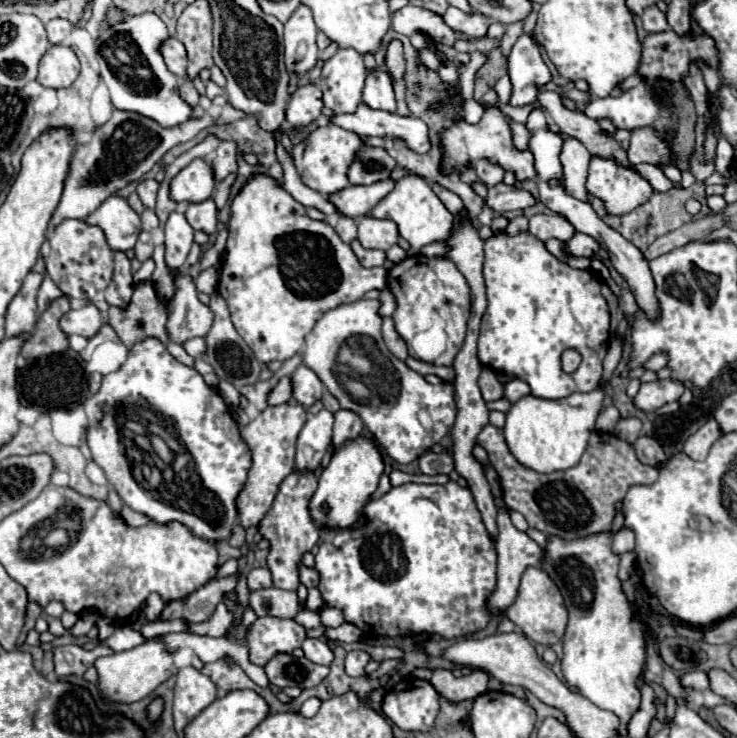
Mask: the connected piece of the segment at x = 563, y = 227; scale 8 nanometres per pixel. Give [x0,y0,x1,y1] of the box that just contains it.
[529,214,575,240]

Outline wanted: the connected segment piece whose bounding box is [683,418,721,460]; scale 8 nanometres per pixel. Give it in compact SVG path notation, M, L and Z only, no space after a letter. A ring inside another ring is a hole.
M711 418L707 420L693 436L689 436L683 445L683 452L693 460L705 460L713 442L721 436L717 422Z

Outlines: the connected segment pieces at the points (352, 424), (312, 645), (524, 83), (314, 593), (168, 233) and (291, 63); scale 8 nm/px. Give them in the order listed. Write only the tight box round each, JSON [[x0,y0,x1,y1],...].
[[333,410,363,446],[303,638,333,666],[509,34,551,106],[306,587,323,612],[165,212,193,270],[285,4,319,74]]

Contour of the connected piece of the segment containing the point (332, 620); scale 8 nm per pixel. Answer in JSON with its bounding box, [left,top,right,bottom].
[319,606,343,628]

